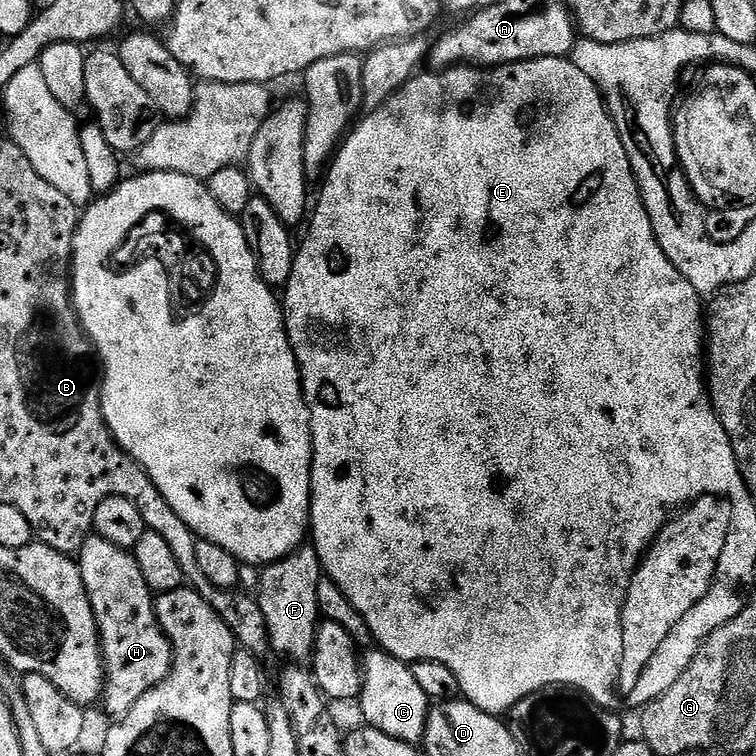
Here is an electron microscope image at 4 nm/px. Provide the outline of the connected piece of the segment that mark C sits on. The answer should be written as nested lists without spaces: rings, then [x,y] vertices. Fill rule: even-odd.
[[[375,650],[362,660],[364,689],[360,691],[358,707],[364,715],[363,723],[370,728],[390,734],[407,744],[419,745],[424,739],[430,701],[422,686],[414,679],[411,667],[383,650]]]

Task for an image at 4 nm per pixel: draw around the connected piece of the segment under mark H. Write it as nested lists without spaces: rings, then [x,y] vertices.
[[[93,534],[80,548],[78,563],[104,651],[106,683],[102,705],[112,718],[119,718],[130,714],[134,702],[172,672],[172,644],[156,617],[154,593],[146,578],[142,578],[142,570],[138,570],[138,562],[129,549],[114,546]]]

